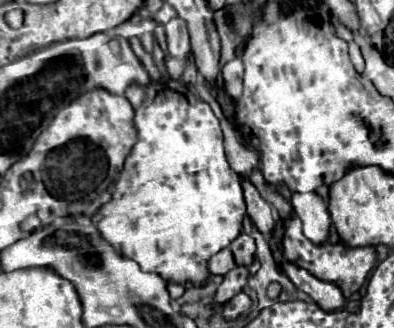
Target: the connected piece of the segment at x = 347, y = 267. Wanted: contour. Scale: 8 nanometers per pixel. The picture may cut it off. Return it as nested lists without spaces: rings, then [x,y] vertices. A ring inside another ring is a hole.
[[[297,216],[287,220],[287,228],[285,228],[285,236],[283,236],[283,256],[285,260],[297,264],[299,268],[309,270],[315,278],[323,280],[323,282],[331,282],[335,284],[345,298],[351,298],[355,292],[359,292],[359,288],[365,284],[371,268],[375,266],[375,248],[365,246],[365,248],[349,248],[343,242],[339,244],[313,244],[305,238],[305,234],[301,232],[301,220],[297,220]]]

